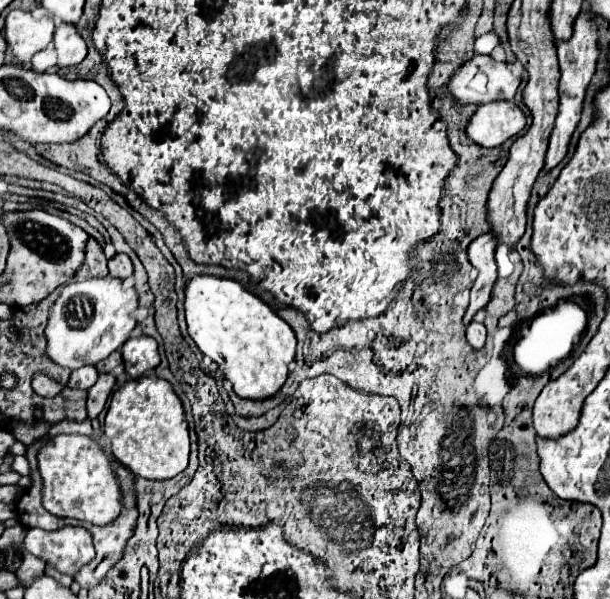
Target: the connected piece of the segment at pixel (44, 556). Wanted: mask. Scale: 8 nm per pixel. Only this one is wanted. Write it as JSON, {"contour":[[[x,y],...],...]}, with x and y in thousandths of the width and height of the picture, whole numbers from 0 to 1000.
{"contour":[[[118,876],[92,886],[49,883],[39,900],[39,920],[115,963],[157,930],[151,890],[138,880]]]}

